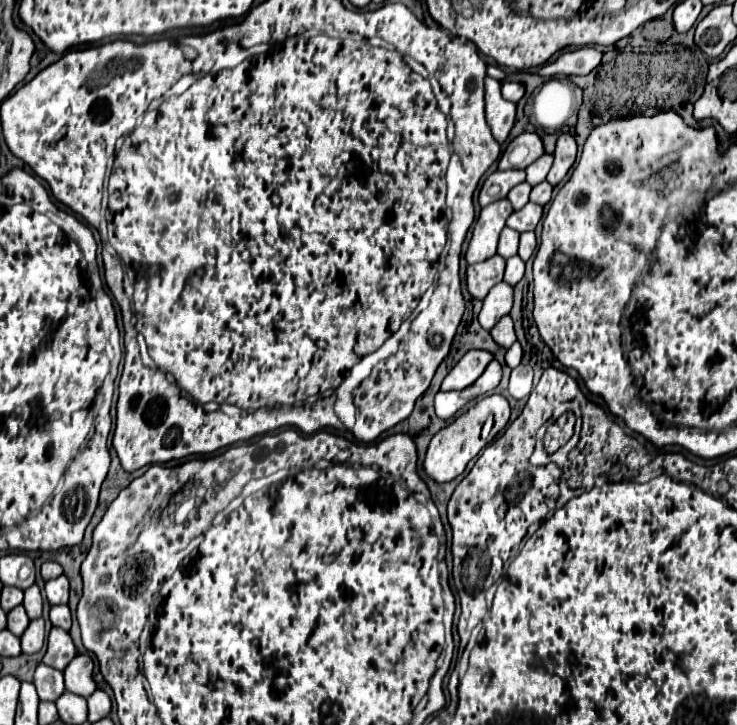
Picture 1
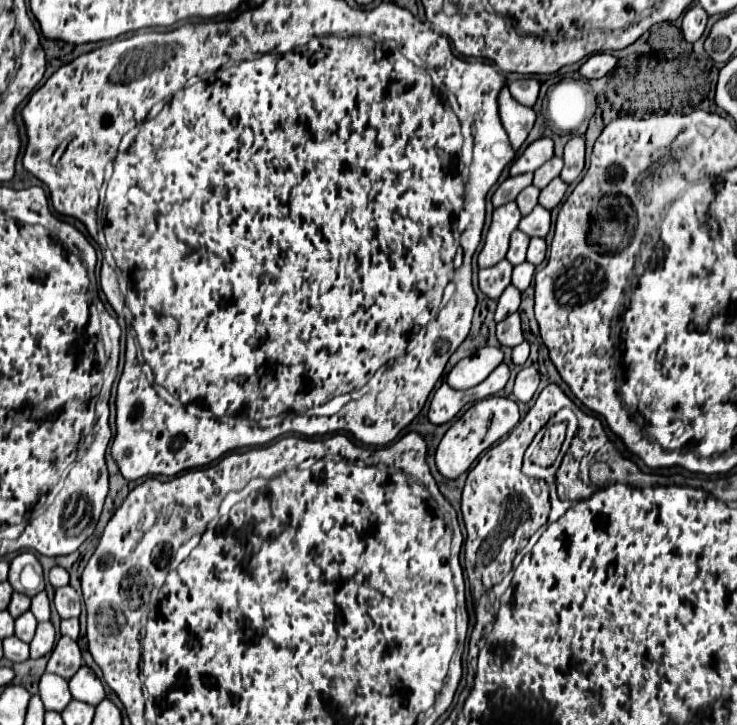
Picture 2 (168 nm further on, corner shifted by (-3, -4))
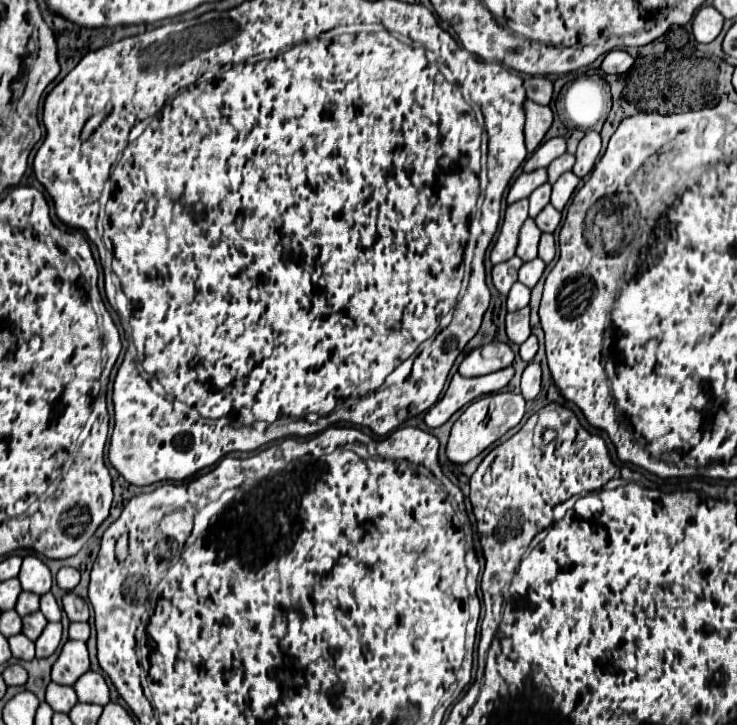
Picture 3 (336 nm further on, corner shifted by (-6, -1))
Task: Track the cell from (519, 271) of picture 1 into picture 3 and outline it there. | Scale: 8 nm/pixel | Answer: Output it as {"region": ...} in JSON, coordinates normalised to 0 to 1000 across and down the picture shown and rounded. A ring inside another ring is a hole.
{"region":[[[733,356],[719,359],[719,361],[714,361],[714,364],[706,370],[706,375],[703,375],[703,386],[706,386],[708,392],[714,392],[716,397],[725,397],[727,389],[735,383],[738,370],[741,370],[741,364],[738,364]]]}

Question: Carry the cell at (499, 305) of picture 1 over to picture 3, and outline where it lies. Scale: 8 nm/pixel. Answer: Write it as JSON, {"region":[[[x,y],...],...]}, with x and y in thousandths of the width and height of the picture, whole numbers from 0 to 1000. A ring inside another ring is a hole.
{"region":[[[700,389],[689,406],[689,430],[700,430],[700,428],[716,422],[716,417],[719,417],[719,397]]]}

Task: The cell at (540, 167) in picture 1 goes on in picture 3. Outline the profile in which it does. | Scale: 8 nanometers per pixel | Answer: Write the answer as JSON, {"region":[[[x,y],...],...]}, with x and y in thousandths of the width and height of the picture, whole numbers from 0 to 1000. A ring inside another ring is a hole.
{"region":[[[763,212],[760,218],[754,218],[754,221],[746,226],[746,232],[744,232],[744,251],[752,254],[752,251],[760,246],[760,240],[776,234],[779,223],[782,223],[779,212]]]}

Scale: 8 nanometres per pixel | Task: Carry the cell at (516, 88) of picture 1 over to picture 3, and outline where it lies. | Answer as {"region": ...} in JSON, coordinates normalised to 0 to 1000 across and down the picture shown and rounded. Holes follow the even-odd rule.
{"region":[[[722,105],[722,108],[714,108],[711,119],[714,119],[714,130],[719,138],[725,138],[730,143],[746,143],[746,138],[752,132],[752,116],[746,108]]]}

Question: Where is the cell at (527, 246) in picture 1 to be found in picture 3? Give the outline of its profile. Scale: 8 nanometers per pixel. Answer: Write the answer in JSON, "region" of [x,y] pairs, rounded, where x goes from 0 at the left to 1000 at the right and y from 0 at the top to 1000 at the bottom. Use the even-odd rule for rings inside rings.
{"region":[[[735,323],[735,331],[733,331],[733,345],[730,345],[730,353],[746,364],[754,353],[754,337],[752,337],[752,326],[749,323]]]}

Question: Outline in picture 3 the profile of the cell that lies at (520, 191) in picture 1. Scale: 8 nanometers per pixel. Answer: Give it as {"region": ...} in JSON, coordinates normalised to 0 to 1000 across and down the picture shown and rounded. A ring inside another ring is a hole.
{"region":[[[735,254],[733,259],[727,259],[722,268],[719,268],[719,301],[727,301],[735,287],[746,279],[746,265],[749,265],[749,257],[746,254]]]}

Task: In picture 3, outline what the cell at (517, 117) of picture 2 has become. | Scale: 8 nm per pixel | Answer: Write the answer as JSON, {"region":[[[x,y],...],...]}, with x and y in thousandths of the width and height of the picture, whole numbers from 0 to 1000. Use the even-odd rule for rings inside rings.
{"region":[[[722,138],[714,141],[711,185],[714,185],[716,210],[725,210],[730,204],[730,199],[735,196],[735,190],[746,179],[749,168],[752,168],[752,157],[749,157],[746,146],[733,146],[733,143],[722,141]]]}

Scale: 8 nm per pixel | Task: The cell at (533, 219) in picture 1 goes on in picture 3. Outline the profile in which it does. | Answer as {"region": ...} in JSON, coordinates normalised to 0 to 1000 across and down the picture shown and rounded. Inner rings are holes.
{"region":[[[744,281],[725,303],[735,320],[752,320],[760,309],[760,301],[763,301],[763,295],[749,281]]]}

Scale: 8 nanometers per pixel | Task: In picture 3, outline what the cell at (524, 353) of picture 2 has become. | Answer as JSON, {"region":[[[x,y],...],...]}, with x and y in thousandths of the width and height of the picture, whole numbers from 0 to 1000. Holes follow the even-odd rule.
{"region":[[[722,461],[722,463],[706,477],[706,491],[708,491],[711,499],[719,499],[719,497],[727,491],[727,486],[730,486],[730,469],[727,469],[727,463]]]}

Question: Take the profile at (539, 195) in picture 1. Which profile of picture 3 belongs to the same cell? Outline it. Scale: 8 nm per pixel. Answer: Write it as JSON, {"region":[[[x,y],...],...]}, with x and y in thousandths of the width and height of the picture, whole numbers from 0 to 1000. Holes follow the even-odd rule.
{"region":[[[779,237],[763,240],[763,243],[754,248],[754,254],[749,257],[749,279],[746,279],[746,281],[749,281],[754,290],[765,290],[765,284],[771,281],[776,265],[782,262],[784,251],[787,251],[787,246],[784,246]]]}

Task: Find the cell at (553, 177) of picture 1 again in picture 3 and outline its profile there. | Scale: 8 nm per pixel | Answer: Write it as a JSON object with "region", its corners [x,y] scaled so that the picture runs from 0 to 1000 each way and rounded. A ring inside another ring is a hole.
{"region":[[[798,182],[787,193],[784,210],[782,210],[782,226],[776,232],[784,246],[792,246],[795,240],[803,237],[811,215],[814,215],[814,204],[817,204],[817,190],[811,182]]]}

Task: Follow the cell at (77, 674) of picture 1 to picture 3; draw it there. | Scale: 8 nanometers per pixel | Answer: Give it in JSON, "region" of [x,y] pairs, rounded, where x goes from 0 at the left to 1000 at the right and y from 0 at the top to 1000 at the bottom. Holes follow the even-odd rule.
{"region":[[[119,924],[106,938],[106,943],[100,943],[100,952],[106,957],[106,968],[136,971],[136,974],[144,974],[149,968],[149,954],[147,954],[141,935],[125,924]]]}

